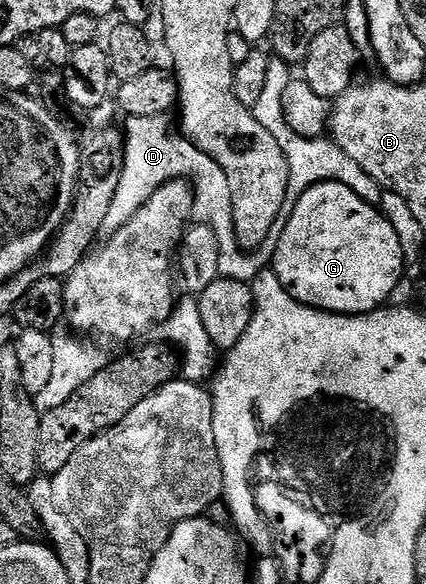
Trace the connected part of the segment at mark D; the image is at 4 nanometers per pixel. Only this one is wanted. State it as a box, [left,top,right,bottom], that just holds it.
[103,60,382,282]

